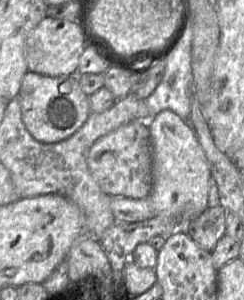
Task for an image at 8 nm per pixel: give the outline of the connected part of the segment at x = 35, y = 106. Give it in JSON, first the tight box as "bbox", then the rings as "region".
{"bbox":[18,71,91,143],"region":[[[28,71],[21,82],[18,93],[22,122],[31,136],[41,143],[57,143],[72,136],[91,114],[89,96],[81,89],[75,76],[50,77]]]}

